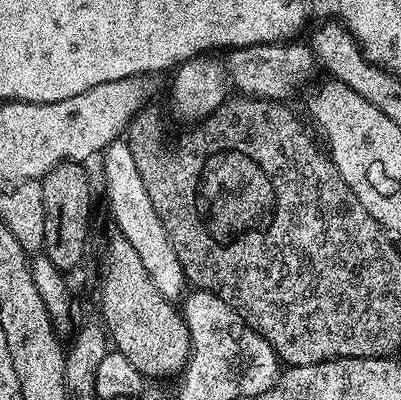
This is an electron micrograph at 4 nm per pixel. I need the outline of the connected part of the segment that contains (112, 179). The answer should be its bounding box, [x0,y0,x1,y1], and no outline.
[101,140,185,299]

